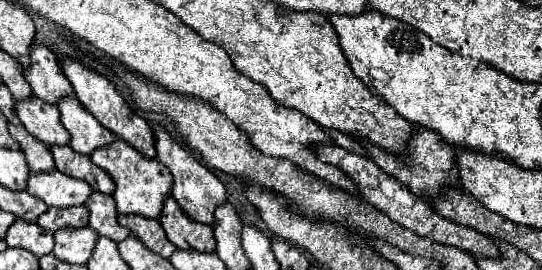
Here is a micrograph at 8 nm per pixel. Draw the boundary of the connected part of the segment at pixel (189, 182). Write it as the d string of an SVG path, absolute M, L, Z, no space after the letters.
M155 126L153 132L155 132L157 158L159 158L161 164L165 164L165 166L171 170L171 174L173 174L173 178L175 178L173 192L171 192L173 198L177 200L177 204L183 208L183 212L185 212L187 216L191 216L193 220L197 220L197 222L201 222L201 224L213 226L213 222L215 222L215 214L213 214L215 208L227 202L225 186L219 182L219 178L217 178L213 172L209 172L203 164L199 164L189 150L177 146L177 144L173 142L173 138L171 138L163 128Z

